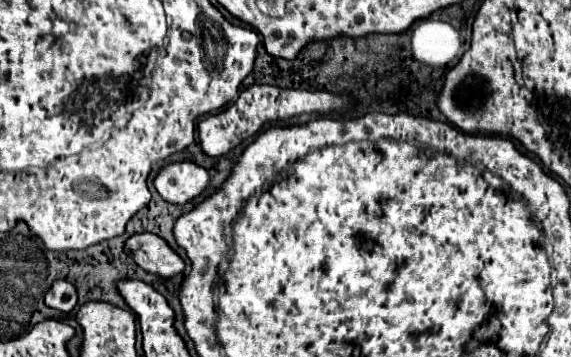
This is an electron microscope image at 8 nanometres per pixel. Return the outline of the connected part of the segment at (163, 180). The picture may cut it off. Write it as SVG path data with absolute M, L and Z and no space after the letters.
M172 163L166 165L154 179L156 191L170 203L184 205L190 199L202 195L210 185L210 171L192 163Z

